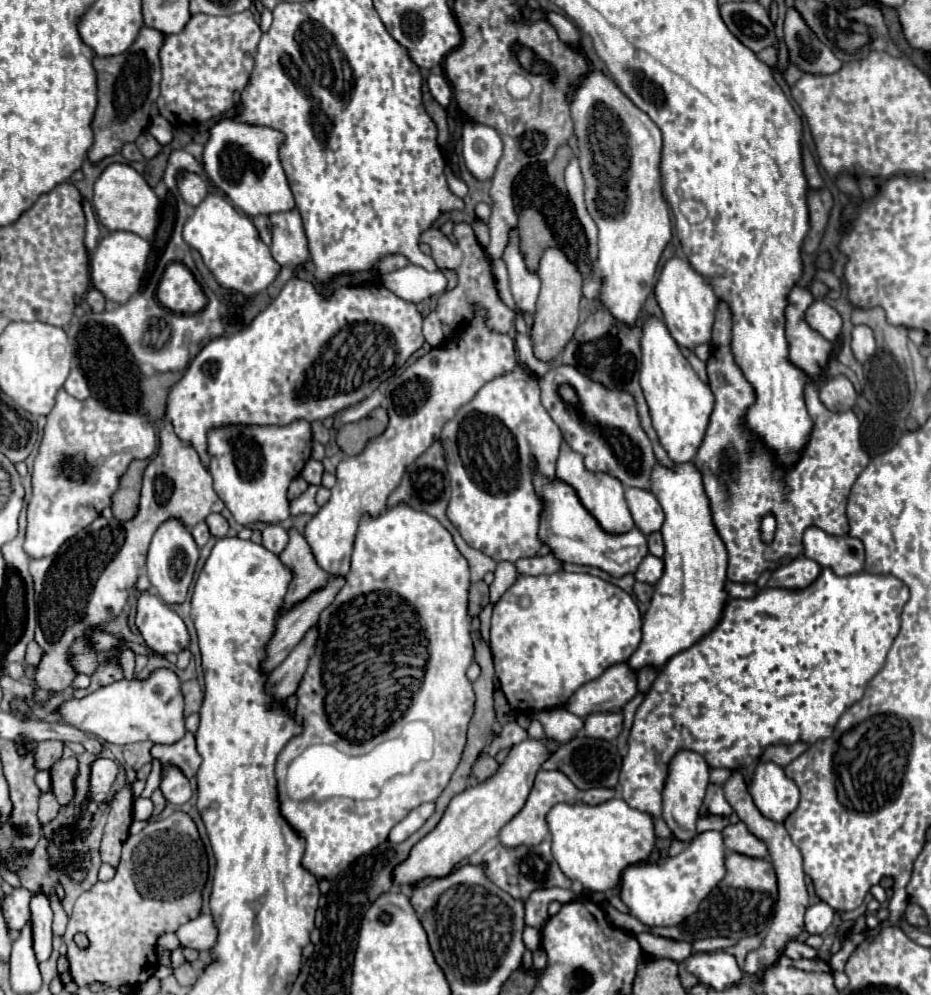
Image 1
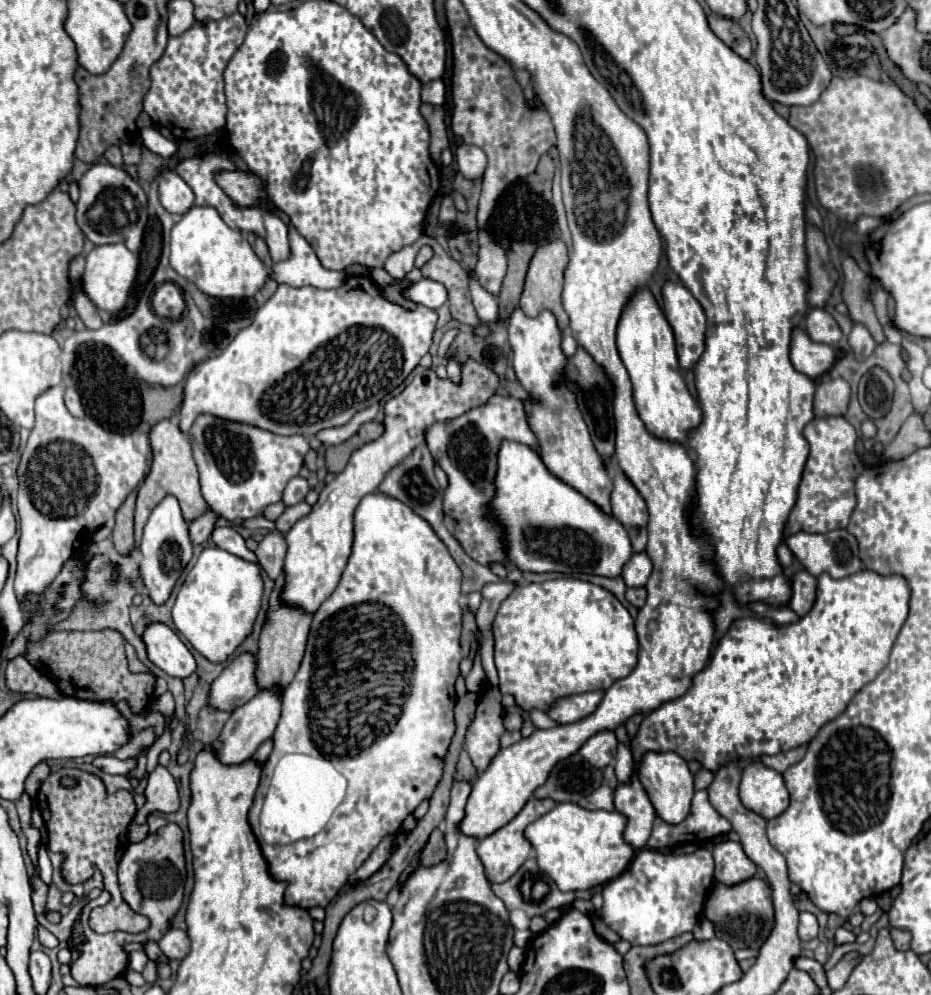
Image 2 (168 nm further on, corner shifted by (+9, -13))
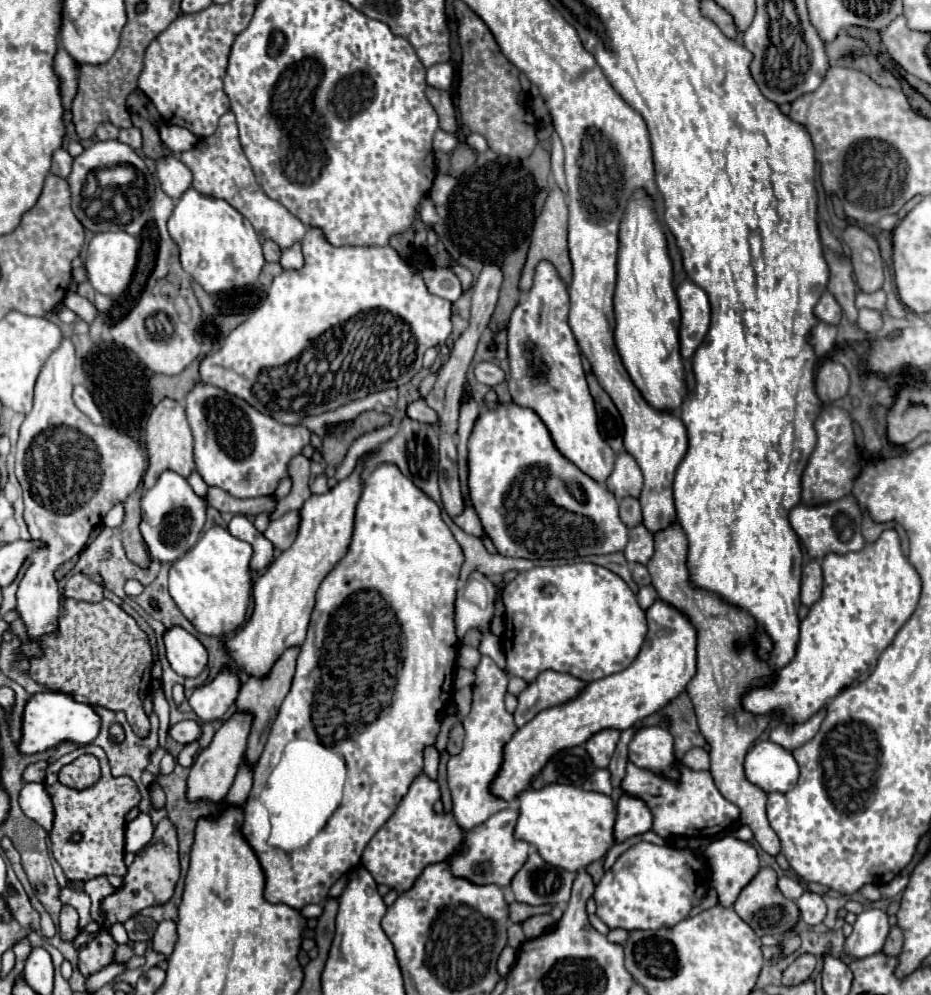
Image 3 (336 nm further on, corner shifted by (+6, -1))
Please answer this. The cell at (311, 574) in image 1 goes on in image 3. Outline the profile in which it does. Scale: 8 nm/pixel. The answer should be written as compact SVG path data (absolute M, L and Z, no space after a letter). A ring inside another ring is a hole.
M297 647L287 649L287 651L277 659L277 663L275 663L275 667L271 669L269 677L265 677L265 679L249 677L247 683L245 683L245 685L241 687L241 691L239 691L239 697L237 697L237 701L235 701L237 711L239 711L239 713L247 713L247 715L253 717L253 719L251 719L251 735L249 735L249 739L247 739L247 751L245 751L245 755L243 755L243 763L249 765L249 767L253 767L253 765L257 763L257 759L259 759L265 743L267 743L267 735L269 735L269 729L271 729L271 725L273 725L273 721L275 721L275 717L277 717L277 711L279 711L279 707L281 707L287 691L291 689L291 679L293 679L293 673L295 673L297 655L299 655L299 649L297 649Z

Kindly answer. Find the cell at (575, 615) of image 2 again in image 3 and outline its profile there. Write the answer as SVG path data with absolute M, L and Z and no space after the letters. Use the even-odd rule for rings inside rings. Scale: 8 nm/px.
M595 563L533 567L523 571L505 587L503 601L507 613L501 643L507 655L507 673L527 683L545 669L571 673L585 683L619 673L623 667L631 665L647 633L645 611L637 605L633 591L619 575Z

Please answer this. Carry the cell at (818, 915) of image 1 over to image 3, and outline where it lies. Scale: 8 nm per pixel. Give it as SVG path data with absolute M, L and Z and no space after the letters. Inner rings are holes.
M805 891L799 899L797 899L797 905L801 909L801 919L807 923L807 925L817 925L823 921L825 913L827 913L827 907L825 907L825 901L821 895L813 893L813 891Z

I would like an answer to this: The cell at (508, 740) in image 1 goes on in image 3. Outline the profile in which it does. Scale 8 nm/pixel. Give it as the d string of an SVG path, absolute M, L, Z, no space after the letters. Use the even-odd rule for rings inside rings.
M551 669L541 671L537 679L527 683L527 687L517 695L519 705L517 711L513 713L517 727L523 727L539 711L573 699L583 687L585 683L569 673L559 673Z

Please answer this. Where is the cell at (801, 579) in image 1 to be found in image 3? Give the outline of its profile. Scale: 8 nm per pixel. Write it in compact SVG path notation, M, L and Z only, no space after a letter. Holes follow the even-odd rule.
M809 561L803 567L803 579L801 579L801 603L811 607L819 597L823 589L823 575L821 565L817 561Z

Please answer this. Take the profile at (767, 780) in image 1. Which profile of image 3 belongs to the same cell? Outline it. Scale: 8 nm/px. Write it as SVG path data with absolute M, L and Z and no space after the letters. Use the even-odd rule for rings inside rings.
M757 741L745 757L745 775L765 793L785 793L795 787L799 765L785 747L773 741Z

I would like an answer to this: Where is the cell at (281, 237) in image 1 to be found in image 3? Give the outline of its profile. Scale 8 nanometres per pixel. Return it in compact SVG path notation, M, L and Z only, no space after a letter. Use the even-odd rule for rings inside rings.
M231 111L221 115L219 127L211 137L201 139L195 145L195 149L181 153L181 161L193 173L193 189L195 191L227 201L243 217L247 217L251 221L251 225L255 227L255 231L261 233L265 239L275 241L281 249L287 249L287 247L291 247L303 239L307 227L295 215L291 215L281 203L269 199L263 193L263 189L257 185L255 175L251 171L251 165L249 165L247 157L243 155L235 115Z

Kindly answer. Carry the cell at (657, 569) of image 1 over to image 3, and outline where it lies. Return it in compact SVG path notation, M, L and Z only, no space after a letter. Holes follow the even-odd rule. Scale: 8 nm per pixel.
M643 525L631 527L629 529L629 543L623 553L629 563L647 565L653 555L653 533L647 531L647 527L643 527Z

